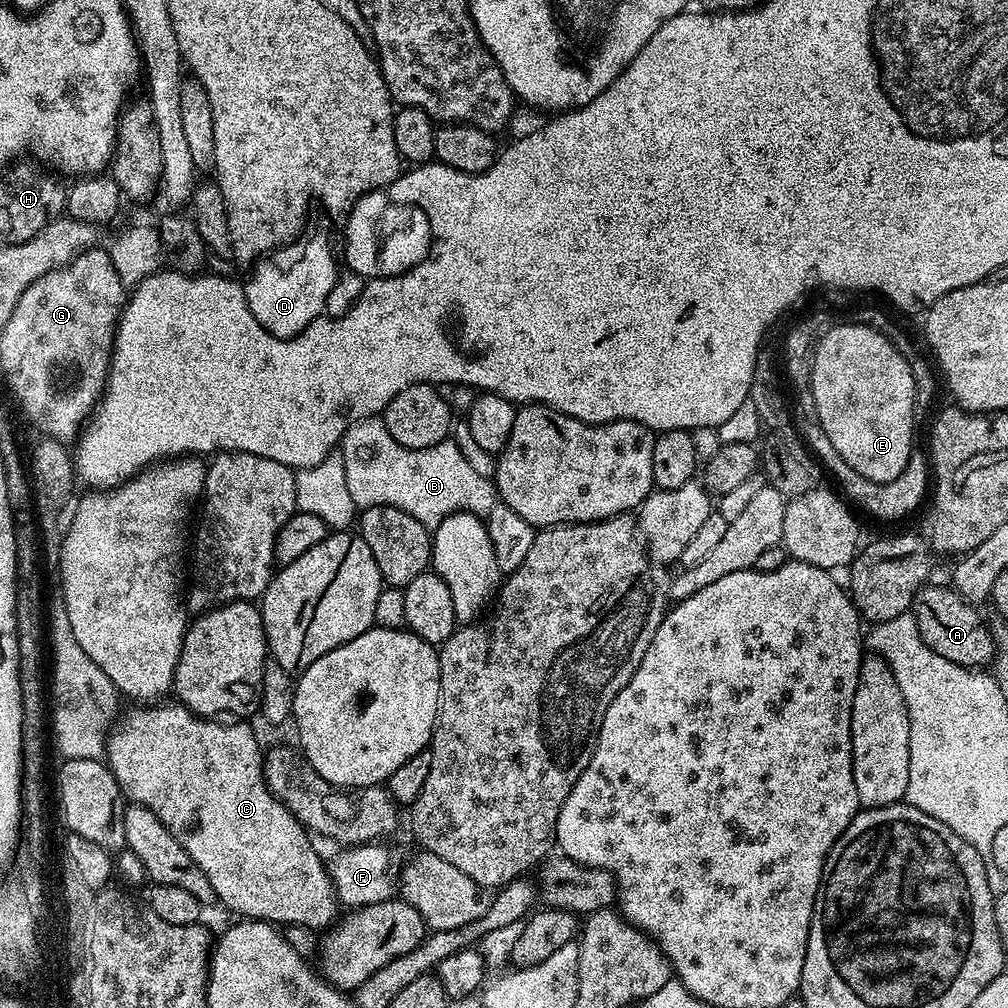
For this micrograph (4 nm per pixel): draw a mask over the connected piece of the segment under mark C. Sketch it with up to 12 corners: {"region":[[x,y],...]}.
{"region":[[179,702],[107,733],[237,917],[327,929],[336,889],[248,722]]}

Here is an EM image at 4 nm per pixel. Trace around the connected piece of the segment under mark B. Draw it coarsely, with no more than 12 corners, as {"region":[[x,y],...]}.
{"region":[[383,419],[342,437],[357,509],[389,504],[434,530],[484,518],[496,486],[453,442],[407,448]]}

